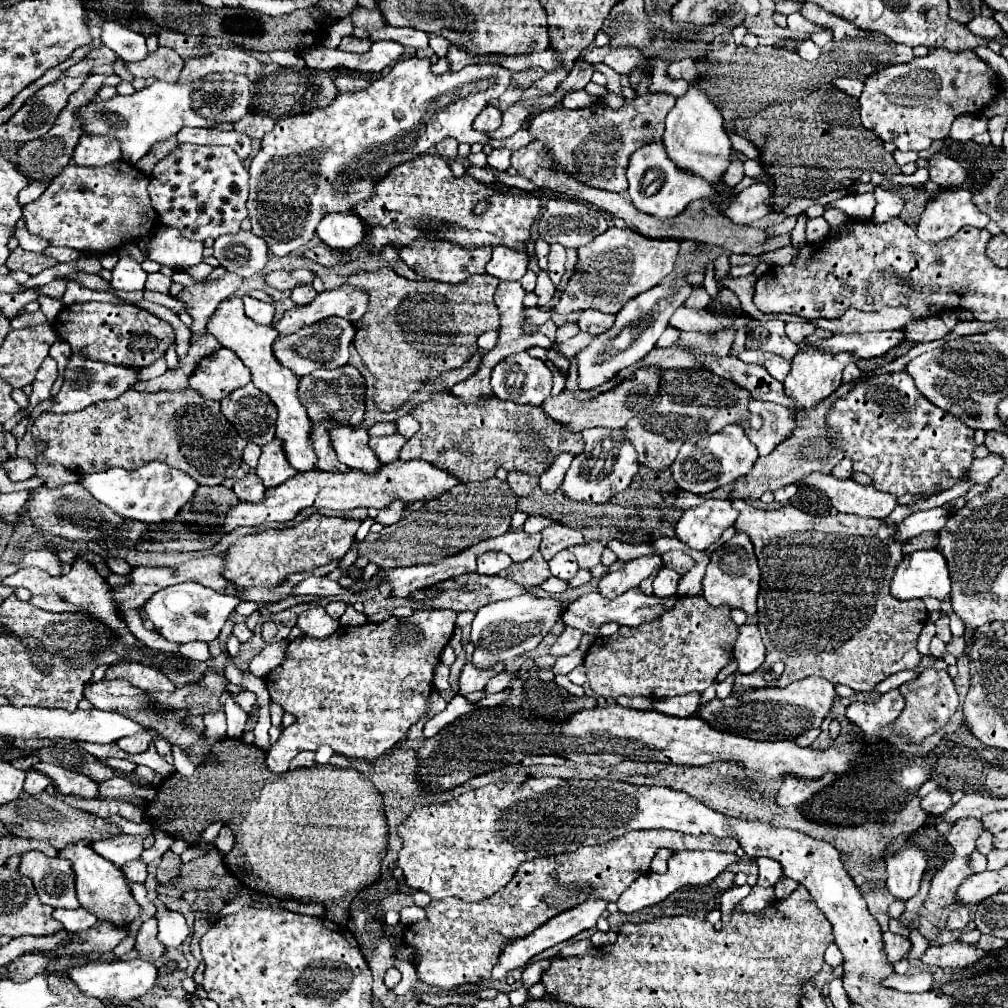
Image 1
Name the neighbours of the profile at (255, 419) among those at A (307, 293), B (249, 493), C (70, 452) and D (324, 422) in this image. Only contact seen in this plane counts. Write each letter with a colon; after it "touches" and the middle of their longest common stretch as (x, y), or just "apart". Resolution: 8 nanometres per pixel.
A: apart
B: apart
C: touches (230, 422)
D: apart

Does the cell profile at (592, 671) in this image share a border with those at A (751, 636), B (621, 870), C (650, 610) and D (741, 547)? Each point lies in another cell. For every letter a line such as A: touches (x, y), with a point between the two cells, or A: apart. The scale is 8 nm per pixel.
A: touches (734, 641)
B: apart
C: touches (647, 622)
D: touches (713, 605)

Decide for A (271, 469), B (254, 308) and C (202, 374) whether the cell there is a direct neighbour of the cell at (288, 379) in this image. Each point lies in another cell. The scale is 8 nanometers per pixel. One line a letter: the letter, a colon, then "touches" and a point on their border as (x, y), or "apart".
A: touches (285, 454)
B: touches (250, 317)
C: touches (240, 360)

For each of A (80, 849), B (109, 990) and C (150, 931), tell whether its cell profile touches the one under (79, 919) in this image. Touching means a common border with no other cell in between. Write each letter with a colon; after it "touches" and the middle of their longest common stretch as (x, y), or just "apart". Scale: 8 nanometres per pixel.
A: touches (90, 910)
B: apart
C: apart

